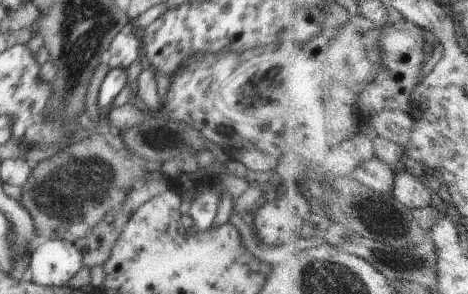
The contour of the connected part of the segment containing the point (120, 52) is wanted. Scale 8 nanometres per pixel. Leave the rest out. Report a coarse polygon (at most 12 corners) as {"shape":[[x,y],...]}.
{"shape":[[129,26],[111,41],[109,64],[126,69],[143,59],[142,41]]}

